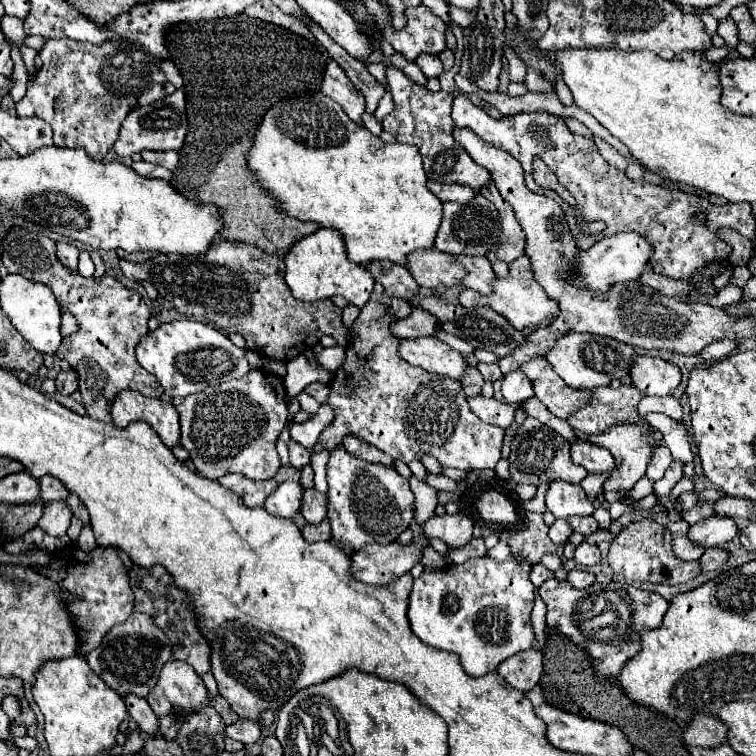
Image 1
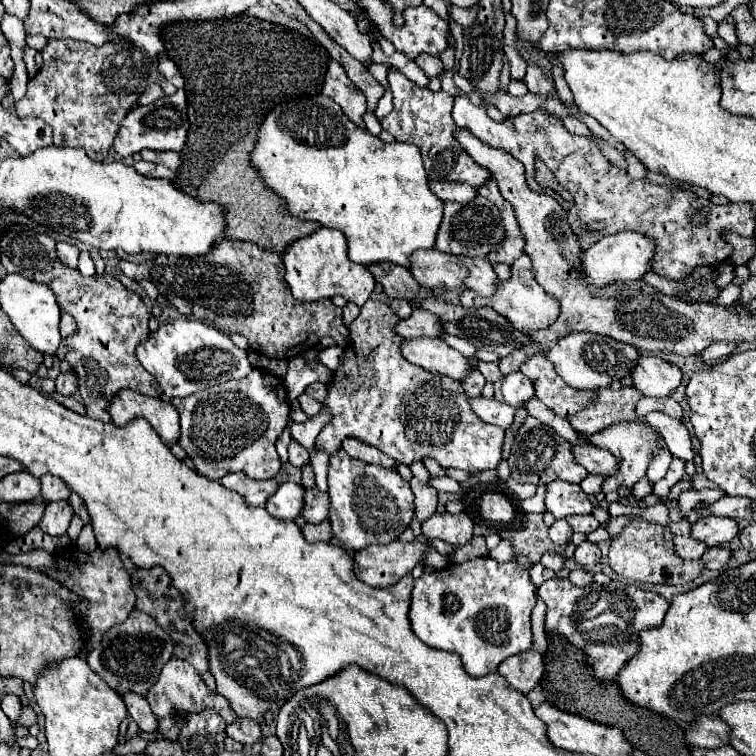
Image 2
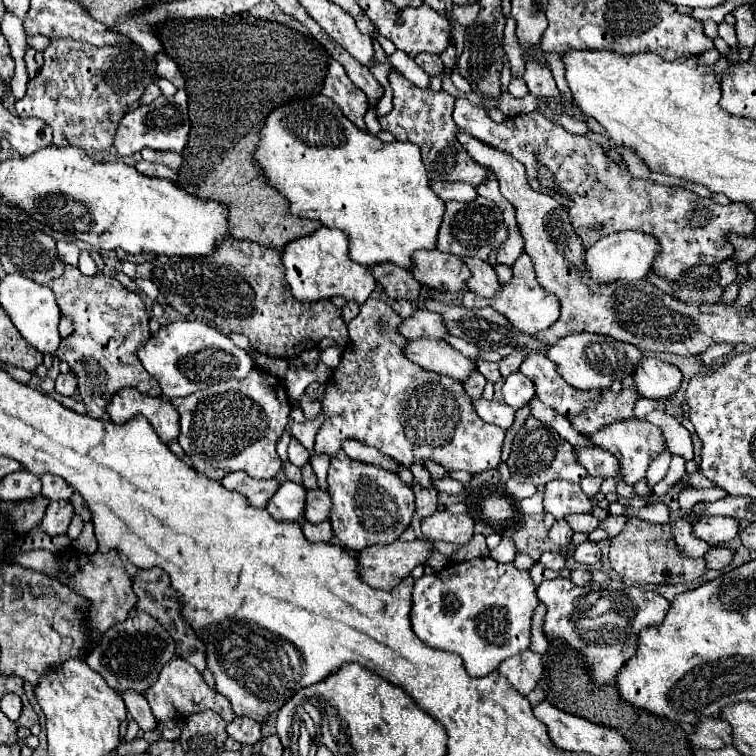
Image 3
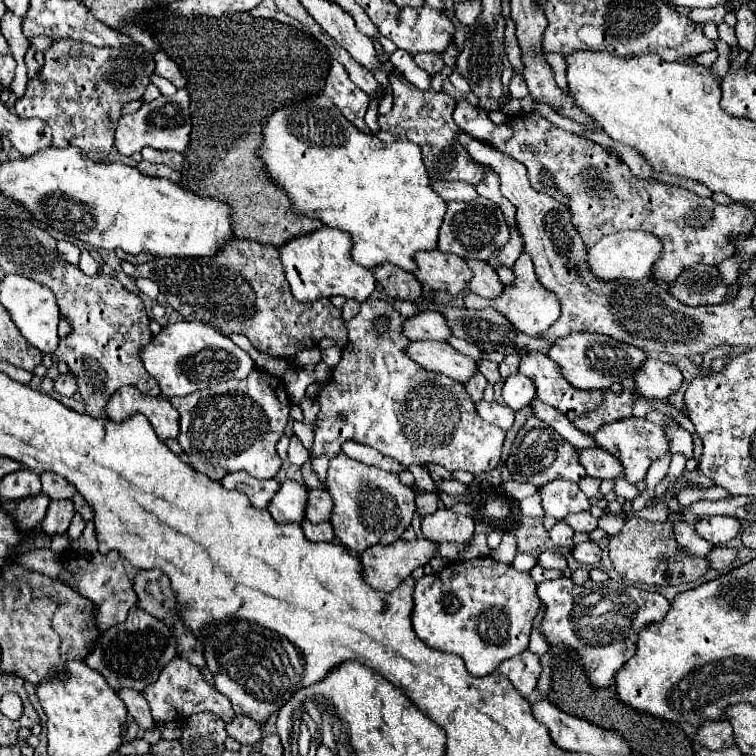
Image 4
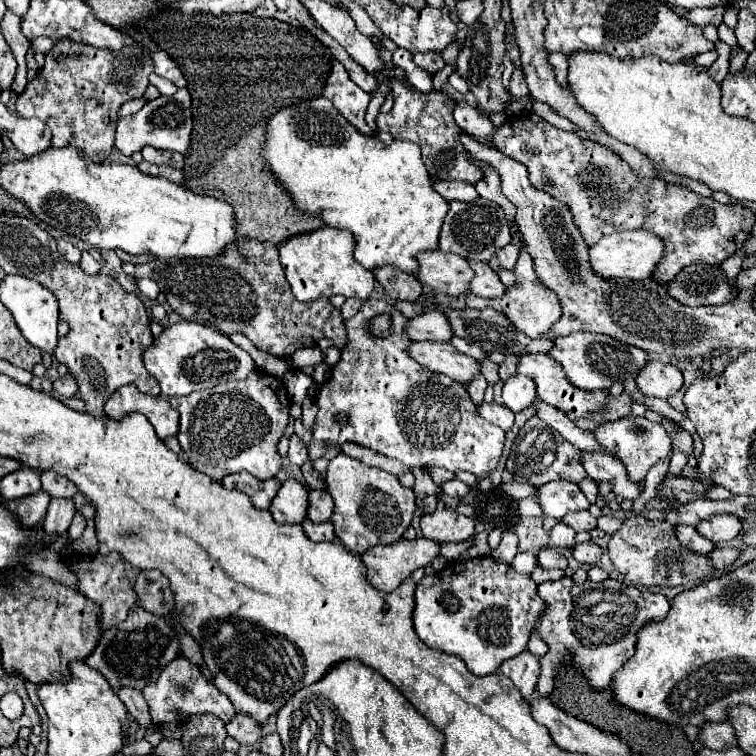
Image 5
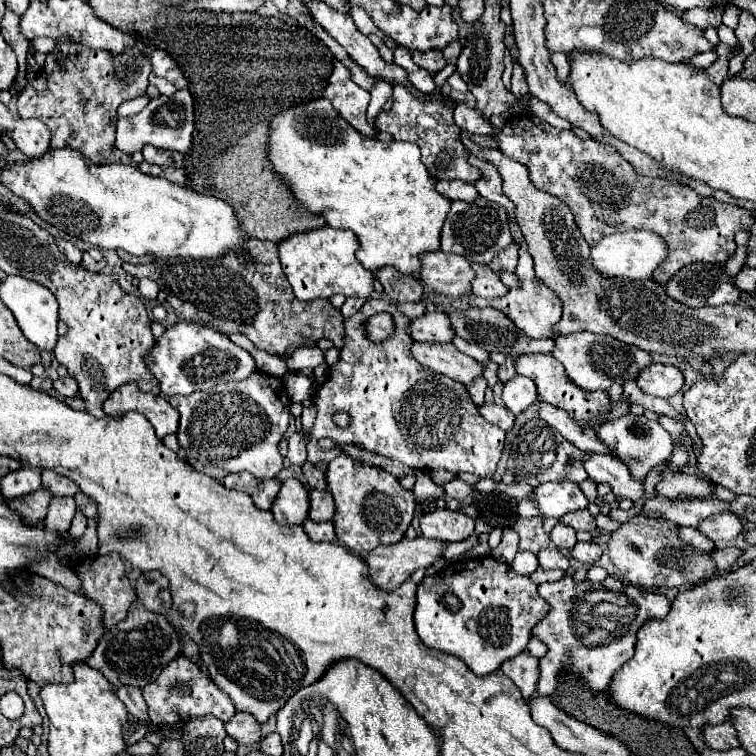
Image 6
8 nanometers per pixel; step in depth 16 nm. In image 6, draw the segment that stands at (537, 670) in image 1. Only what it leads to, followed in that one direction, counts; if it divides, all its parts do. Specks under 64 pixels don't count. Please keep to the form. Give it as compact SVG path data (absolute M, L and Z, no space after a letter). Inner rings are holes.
M520 652L516 658L504 662L500 670L520 688L524 700L528 700L536 692L538 660L530 652Z

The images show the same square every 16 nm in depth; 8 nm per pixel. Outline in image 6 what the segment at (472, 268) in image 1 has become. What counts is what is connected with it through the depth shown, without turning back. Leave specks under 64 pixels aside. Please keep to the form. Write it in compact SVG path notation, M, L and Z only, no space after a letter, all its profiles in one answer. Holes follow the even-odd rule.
M472 264L472 268L476 270L476 282L474 282L472 292L474 292L478 298L492 300L492 298L502 298L502 296L508 292L508 288L502 284L500 276L498 276L496 272L492 272L490 266Z

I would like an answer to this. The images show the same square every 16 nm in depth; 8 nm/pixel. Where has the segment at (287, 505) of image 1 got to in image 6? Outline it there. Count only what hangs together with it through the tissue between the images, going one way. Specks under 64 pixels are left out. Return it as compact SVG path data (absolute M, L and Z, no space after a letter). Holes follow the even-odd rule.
M288 478L282 484L280 496L276 496L276 506L272 506L274 518L282 524L288 524L288 526L300 526L308 518L308 510L310 510L310 506L308 506L308 488L298 478Z

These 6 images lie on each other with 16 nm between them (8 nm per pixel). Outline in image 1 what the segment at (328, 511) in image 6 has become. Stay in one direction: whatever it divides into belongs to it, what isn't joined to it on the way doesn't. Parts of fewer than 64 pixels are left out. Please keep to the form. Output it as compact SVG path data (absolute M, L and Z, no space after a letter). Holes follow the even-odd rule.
M308 488L304 490L304 502L302 502L302 516L306 518L306 522L316 524L320 520L324 520L328 516L328 496Z

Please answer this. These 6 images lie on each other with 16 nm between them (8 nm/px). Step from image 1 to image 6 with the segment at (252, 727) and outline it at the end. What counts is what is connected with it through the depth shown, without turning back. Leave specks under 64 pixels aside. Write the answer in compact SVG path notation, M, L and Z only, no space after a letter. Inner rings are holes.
M236 712L232 720L226 724L228 736L232 736L238 744L256 744L260 740L260 722L250 712Z

